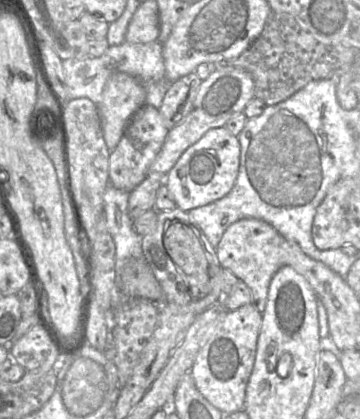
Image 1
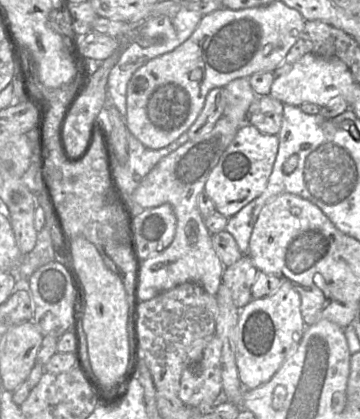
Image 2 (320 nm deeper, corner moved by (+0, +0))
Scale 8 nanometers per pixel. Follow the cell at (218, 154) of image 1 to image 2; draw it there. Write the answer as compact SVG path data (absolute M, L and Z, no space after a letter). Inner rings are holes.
M246 121L211 171L204 192L215 204L216 211L227 218L260 196L267 188L279 148L277 135L260 132Z

